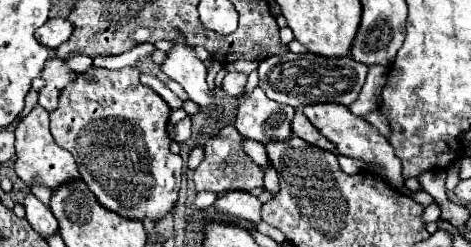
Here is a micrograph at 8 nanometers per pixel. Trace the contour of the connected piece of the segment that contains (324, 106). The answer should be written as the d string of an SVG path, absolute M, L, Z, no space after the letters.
M318 103L318 105L306 105L302 109L302 113L310 119L310 123L328 139L336 145L338 153L346 155L346 157L354 157L354 159L362 159L366 163L380 163L384 167L382 177L394 187L394 189L402 189L404 187L404 175L402 175L402 161L396 157L394 147L388 143L386 137L378 135L378 131L374 131L374 127L370 127L370 123L362 117L356 117L348 107L336 105L336 103Z

